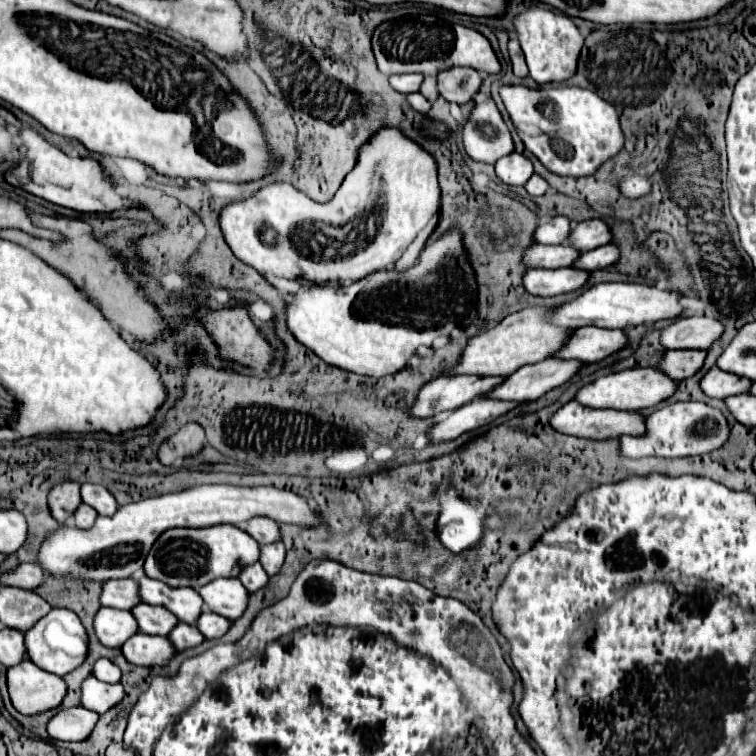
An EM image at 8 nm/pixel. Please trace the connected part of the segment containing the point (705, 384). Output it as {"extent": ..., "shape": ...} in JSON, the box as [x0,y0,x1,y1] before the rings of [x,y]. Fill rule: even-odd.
{"extent":[700,367,752,399],"shape":[[[712,367],[702,379],[700,379],[700,387],[708,397],[716,397],[716,399],[726,399],[730,395],[740,395],[746,393],[748,387],[752,385],[750,379],[734,375],[734,373],[726,373],[718,367]]]}

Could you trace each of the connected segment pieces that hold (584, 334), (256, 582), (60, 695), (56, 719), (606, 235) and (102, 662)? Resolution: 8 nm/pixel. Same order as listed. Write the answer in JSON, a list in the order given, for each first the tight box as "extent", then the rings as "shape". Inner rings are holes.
[{"extent":[552,327,626,363],"shape":[[[580,327],[572,331],[552,357],[578,359],[582,363],[600,361],[626,345],[626,335],[620,329]]]},{"extent":[240,561,268,593],"shape":[[[256,561],[256,563],[252,563],[252,565],[248,565],[248,567],[244,567],[244,571],[240,571],[240,583],[252,593],[252,591],[258,591],[258,589],[262,589],[264,585],[266,585],[266,581],[268,581],[268,575],[266,575],[266,571],[260,567],[260,563]]]},{"extent":[8,659,66,715],"shape":[[[22,659],[18,665],[8,667],[8,693],[16,711],[24,715],[42,713],[60,705],[66,693],[66,683],[40,667],[30,659]]]},{"extent":[48,707,98,741],"shape":[[[84,707],[60,709],[48,721],[48,735],[58,741],[84,741],[98,721],[98,713]]]},{"extent":[568,219,610,253],"shape":[[[600,219],[576,223],[568,237],[568,245],[574,247],[578,253],[598,249],[606,243],[610,243],[610,231],[608,231],[606,223],[602,223]]]},{"extent":[94,657,120,683],"shape":[[[100,657],[96,659],[94,663],[94,677],[100,679],[100,681],[106,681],[106,683],[118,683],[120,681],[120,669],[116,665],[112,665],[106,657]]]}]

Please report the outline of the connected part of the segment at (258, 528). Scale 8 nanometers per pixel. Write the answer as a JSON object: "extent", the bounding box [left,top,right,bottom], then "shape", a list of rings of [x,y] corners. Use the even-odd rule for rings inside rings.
{"extent":[246,519,280,543],"shape":[[[250,519],[246,525],[246,533],[250,533],[258,543],[274,543],[280,541],[280,529],[276,525],[276,521],[272,519]]]}

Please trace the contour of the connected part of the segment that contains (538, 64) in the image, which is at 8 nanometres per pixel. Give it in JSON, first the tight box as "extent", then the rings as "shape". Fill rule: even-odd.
{"extent":[514,5,584,83],"shape":[[[534,5],[514,17],[514,31],[526,55],[530,77],[536,83],[564,81],[576,73],[576,63],[578,63],[578,55],[580,55],[584,39],[570,17]]]}

